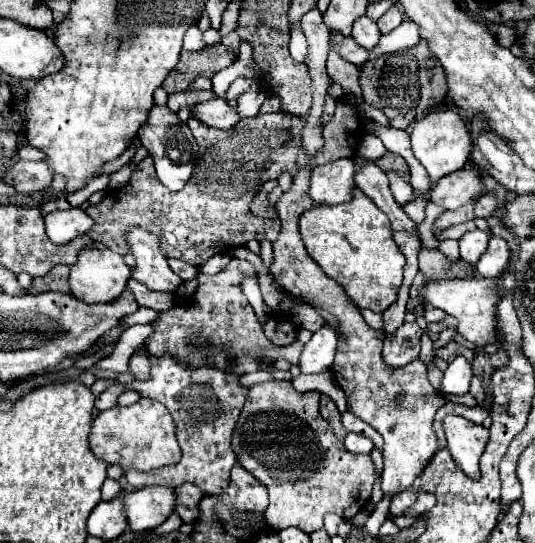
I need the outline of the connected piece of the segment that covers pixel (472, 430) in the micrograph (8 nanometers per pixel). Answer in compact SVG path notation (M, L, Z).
M447 415L443 421L443 429L447 435L447 449L451 451L455 463L467 477L479 479L479 459L489 441L489 429L457 415Z

